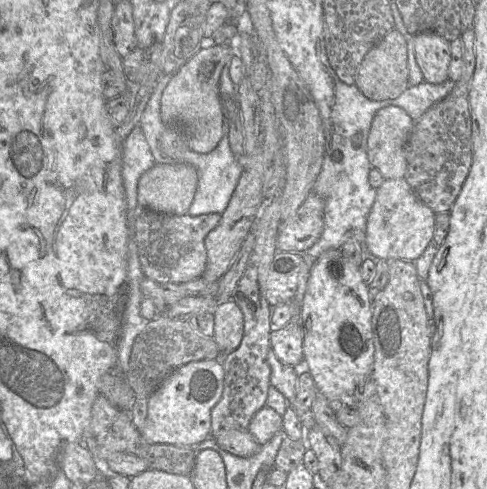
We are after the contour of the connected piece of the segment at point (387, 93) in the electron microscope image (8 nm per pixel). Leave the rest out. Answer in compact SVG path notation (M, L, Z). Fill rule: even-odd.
M393 28L363 58L355 85L372 101L395 99L409 87L408 53L405 37Z

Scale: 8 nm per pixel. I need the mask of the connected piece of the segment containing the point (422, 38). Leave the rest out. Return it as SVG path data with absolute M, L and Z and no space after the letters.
M420 33L413 36L415 57L424 81L441 84L449 79L450 42L434 33Z

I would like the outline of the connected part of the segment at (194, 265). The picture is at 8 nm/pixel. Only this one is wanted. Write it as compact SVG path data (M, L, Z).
M138 205L135 211L135 241L145 277L158 284L184 283L200 278L207 264L205 239L219 224L221 215L199 216L157 213Z

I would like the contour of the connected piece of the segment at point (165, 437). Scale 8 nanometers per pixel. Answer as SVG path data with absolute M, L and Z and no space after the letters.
M221 356L187 363L172 374L148 397L148 413L144 427L139 431L151 444L172 444L195 446L211 436L211 412L222 397L224 389L224 368Z

